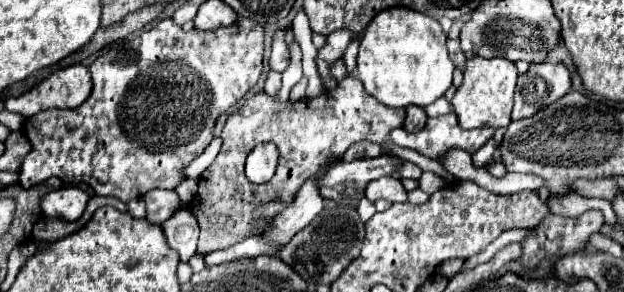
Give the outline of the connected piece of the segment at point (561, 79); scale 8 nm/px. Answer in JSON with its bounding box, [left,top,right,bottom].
[512,63,570,119]

